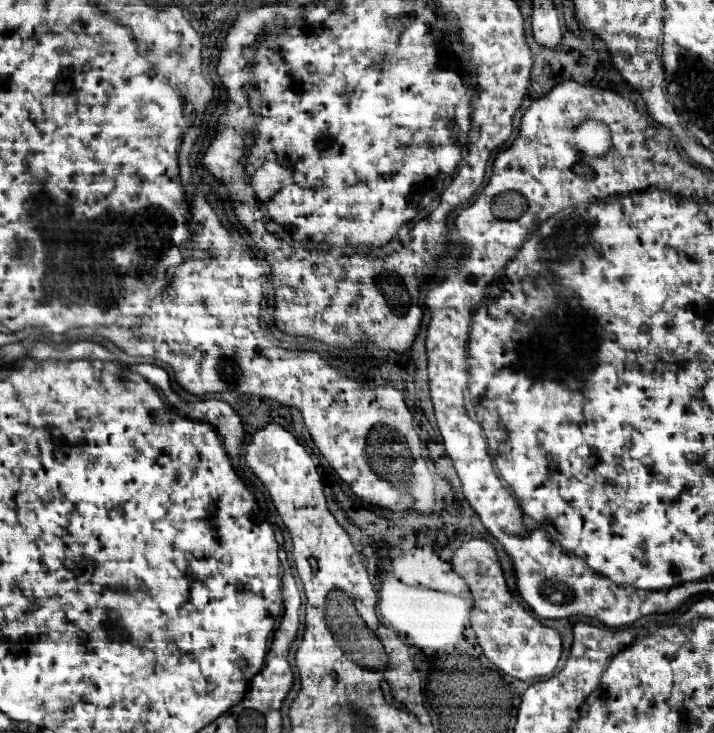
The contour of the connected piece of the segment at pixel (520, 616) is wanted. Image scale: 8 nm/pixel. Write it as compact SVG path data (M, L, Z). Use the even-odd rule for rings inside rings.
M472 538L462 542L462 546L454 552L450 564L454 572L464 578L472 592L474 604L470 622L486 658L494 662L502 672L518 680L550 678L556 672L558 660L562 656L562 638L554 628L544 626L538 618L524 610L524 606L512 596L506 586L496 548L482 538Z

